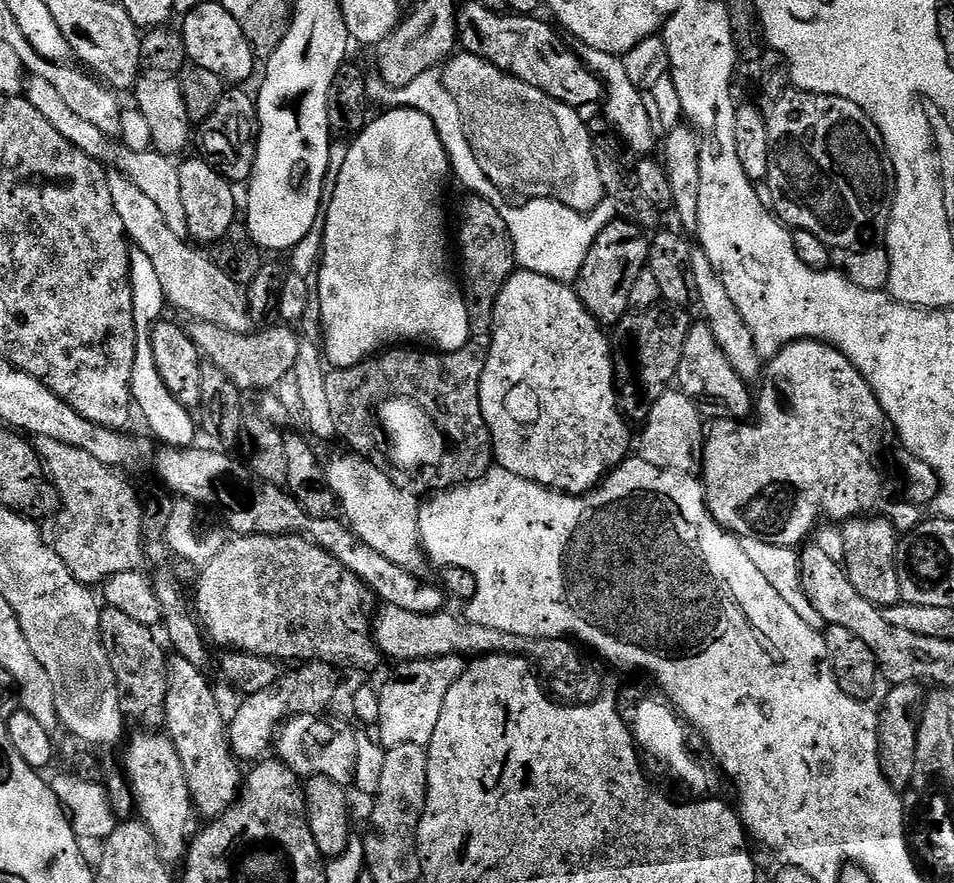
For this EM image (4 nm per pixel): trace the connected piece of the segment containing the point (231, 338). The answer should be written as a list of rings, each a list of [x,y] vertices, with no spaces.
[[[201,320],[189,325],[186,328],[187,334],[194,342],[194,346],[198,346],[200,356],[218,370],[222,370],[222,374],[226,374],[226,378],[230,378],[230,382],[234,382],[234,386],[238,386],[245,393],[251,394],[259,388],[275,389],[282,382],[282,378],[293,375],[302,340],[288,329],[291,327],[280,326],[284,328],[272,328],[269,332],[257,331],[255,334],[249,334],[231,332],[222,326]]]

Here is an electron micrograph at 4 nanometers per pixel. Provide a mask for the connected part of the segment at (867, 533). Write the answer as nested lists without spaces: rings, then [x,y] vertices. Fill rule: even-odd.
[[[872,514],[847,523],[842,531],[846,542],[846,571],[858,594],[884,610],[901,603],[902,579],[896,569],[896,551],[900,548],[900,540],[896,537],[896,525],[889,519]]]

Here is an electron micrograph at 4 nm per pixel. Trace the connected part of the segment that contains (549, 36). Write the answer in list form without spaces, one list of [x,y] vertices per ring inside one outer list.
[[[479,2],[461,3],[458,8],[458,40],[467,55],[498,66],[498,70],[542,90],[558,102],[569,104],[571,108],[585,110],[591,104],[599,105],[606,96],[604,85],[584,65],[579,51],[571,48],[551,23],[548,25],[540,19],[495,12]]]

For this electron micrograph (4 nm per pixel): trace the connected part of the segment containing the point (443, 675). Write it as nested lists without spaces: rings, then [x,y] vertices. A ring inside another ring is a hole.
[[[456,656],[401,663],[394,678],[379,689],[377,717],[381,734],[400,736],[396,738],[431,738],[444,709],[445,698],[454,682],[464,673],[465,667],[463,659]]]

